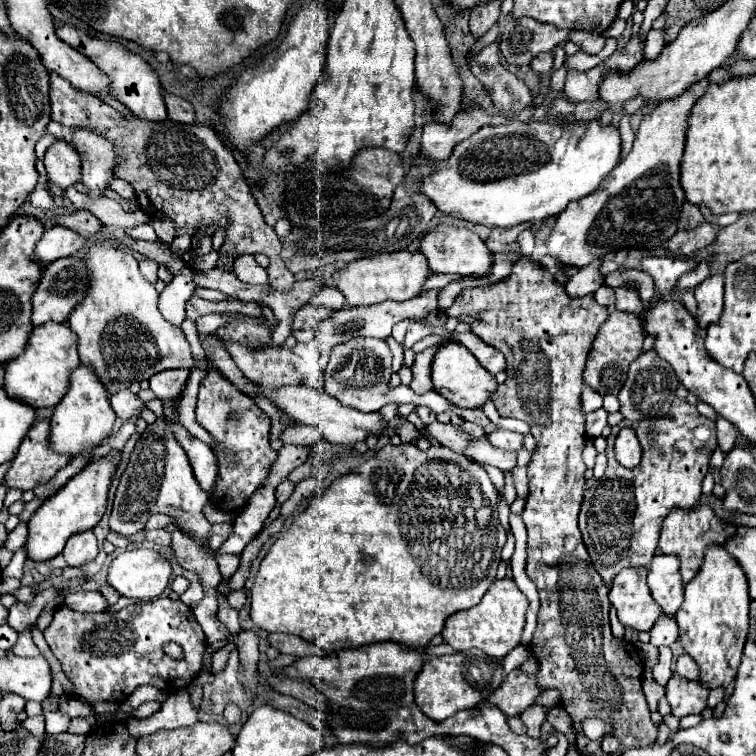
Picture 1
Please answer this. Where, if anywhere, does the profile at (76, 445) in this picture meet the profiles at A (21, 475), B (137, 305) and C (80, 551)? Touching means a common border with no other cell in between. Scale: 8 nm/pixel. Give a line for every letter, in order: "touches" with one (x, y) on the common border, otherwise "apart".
A: touches (49, 444)
B: touches (97, 378)
C: apart

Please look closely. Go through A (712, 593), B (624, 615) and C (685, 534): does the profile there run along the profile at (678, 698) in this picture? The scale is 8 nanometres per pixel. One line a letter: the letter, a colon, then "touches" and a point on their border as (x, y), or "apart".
A: touches (703, 685)
B: apart
C: apart

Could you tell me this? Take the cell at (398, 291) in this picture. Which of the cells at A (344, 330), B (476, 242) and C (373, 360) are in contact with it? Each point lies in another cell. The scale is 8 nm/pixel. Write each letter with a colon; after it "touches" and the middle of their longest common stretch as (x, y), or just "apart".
A: touches (385, 301)
B: touches (427, 261)
C: apart

